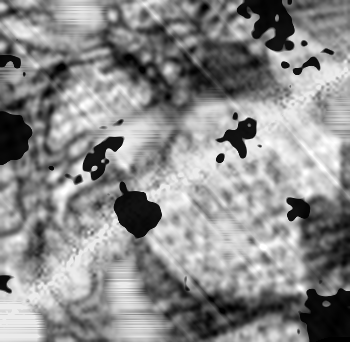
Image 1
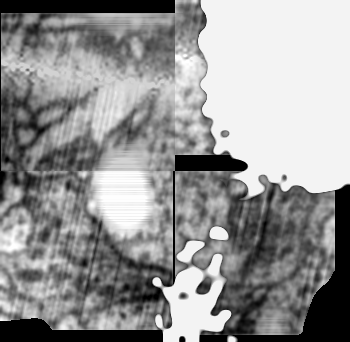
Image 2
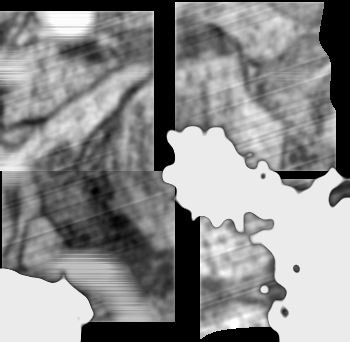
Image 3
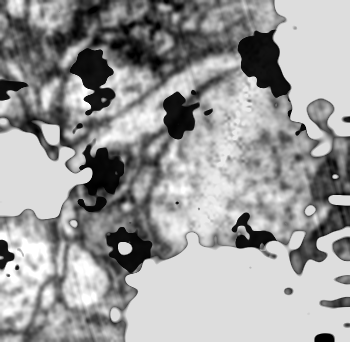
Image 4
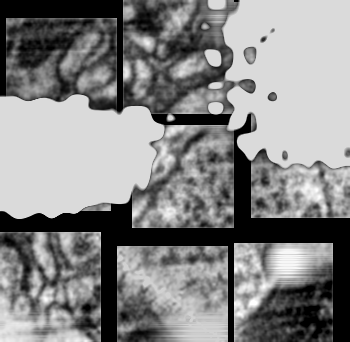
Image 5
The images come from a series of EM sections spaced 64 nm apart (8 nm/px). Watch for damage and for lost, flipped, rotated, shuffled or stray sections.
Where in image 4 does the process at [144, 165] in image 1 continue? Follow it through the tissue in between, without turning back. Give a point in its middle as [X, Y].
[141, 188]

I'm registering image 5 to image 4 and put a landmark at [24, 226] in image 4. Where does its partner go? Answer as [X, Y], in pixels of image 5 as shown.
[6, 289]

